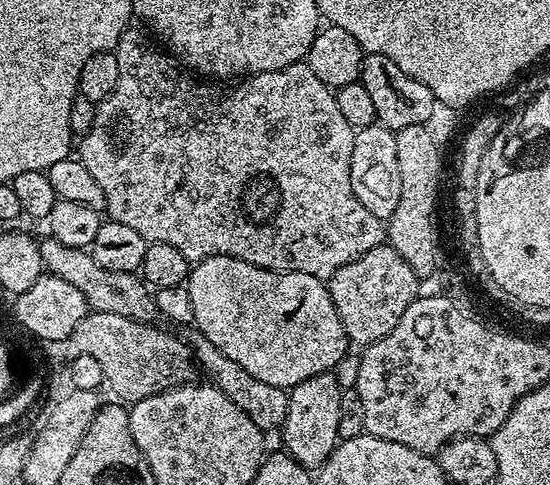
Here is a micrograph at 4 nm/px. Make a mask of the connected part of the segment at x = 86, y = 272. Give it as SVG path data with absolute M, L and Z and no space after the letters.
M51 238L39 241L40 253L44 259L45 269L58 278L66 278L86 298L89 309L94 312L106 311L109 314L125 315L126 318L140 321L151 321L157 315L153 293L139 275L131 272L110 272L102 270L87 251L70 246Z

